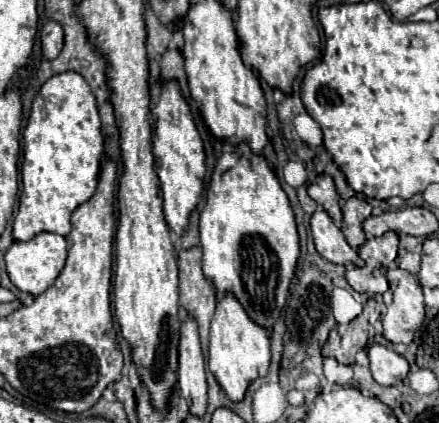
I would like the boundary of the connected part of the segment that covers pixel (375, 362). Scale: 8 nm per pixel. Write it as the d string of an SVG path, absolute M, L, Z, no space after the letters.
M372 344L368 348L368 358L370 358L370 372L374 380L382 386L394 386L402 382L408 374L406 358L388 350L386 346Z

